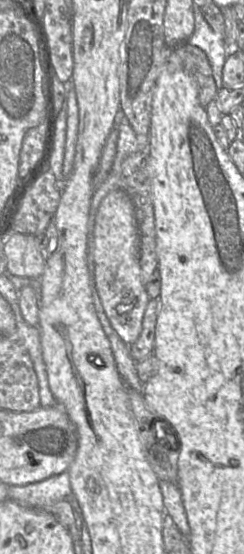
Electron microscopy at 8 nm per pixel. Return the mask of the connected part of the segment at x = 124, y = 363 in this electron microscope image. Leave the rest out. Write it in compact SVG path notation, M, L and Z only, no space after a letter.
M92 289L91 292L97 317L110 342L119 375L129 390L141 392L143 389L143 382L137 375L134 360L129 353L129 348L111 326L108 317L104 312L98 293L95 293Z

